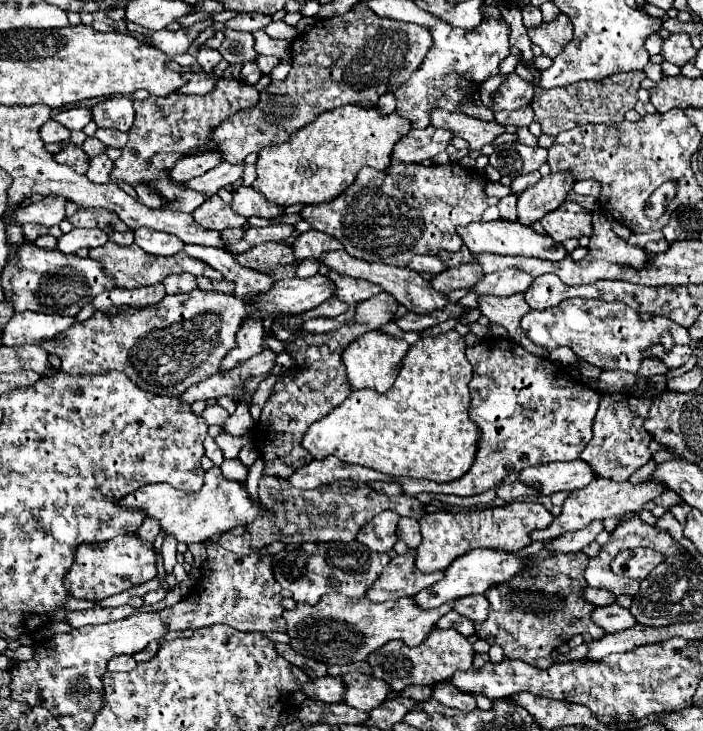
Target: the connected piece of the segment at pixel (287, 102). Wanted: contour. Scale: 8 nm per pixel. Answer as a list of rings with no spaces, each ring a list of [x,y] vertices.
[[[360,1],[346,15],[322,19],[308,33],[298,35],[292,43],[292,69],[288,77],[260,91],[260,99],[254,107],[242,109],[216,125],[206,145],[194,147],[190,155],[218,151],[222,161],[238,165],[250,153],[260,153],[264,147],[284,143],[292,133],[312,123],[324,111],[348,103],[372,107],[380,95],[392,93],[410,79],[428,49],[430,33],[426,27],[382,19]]]

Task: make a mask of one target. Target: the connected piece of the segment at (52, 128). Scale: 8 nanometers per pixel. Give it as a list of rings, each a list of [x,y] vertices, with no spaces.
[[[50,119],[48,123],[42,125],[40,137],[44,143],[56,143],[56,141],[70,141],[70,129],[62,127],[58,121]]]

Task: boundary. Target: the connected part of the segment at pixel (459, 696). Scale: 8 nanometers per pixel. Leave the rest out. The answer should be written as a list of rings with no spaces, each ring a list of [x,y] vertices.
[[[448,682],[438,683],[438,687],[434,689],[434,695],[432,695],[436,701],[448,705],[448,707],[456,707],[460,711],[472,711],[476,709],[476,699],[474,695],[466,695],[462,691],[458,691],[456,687],[452,687]]]

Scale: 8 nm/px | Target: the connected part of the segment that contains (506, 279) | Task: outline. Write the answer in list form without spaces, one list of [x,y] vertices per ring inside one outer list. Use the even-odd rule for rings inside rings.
[[[504,269],[498,273],[484,275],[474,287],[468,289],[458,289],[450,297],[454,301],[462,299],[466,293],[476,293],[476,295],[494,295],[494,297],[510,297],[516,293],[524,293],[532,283],[532,277],[528,273],[522,273],[518,269]]]

